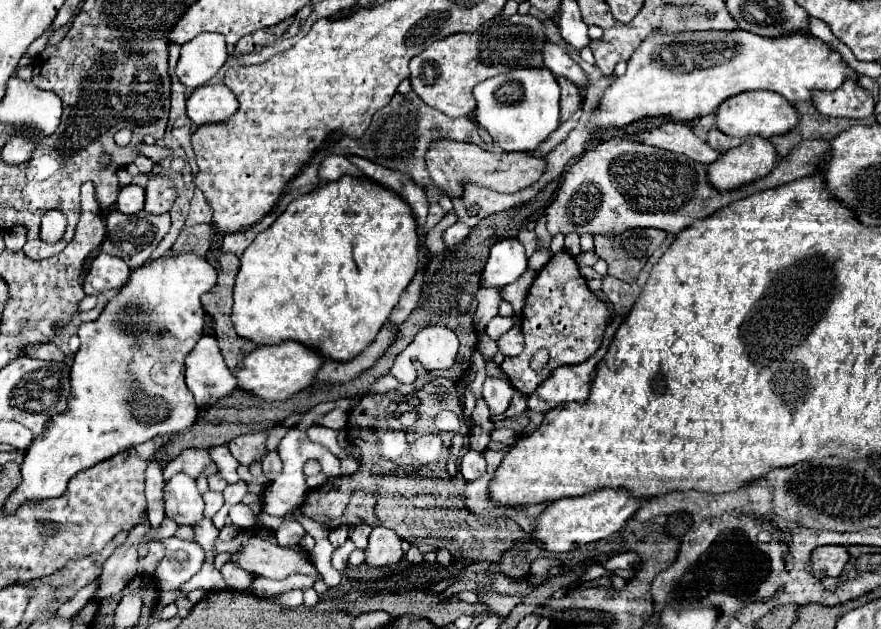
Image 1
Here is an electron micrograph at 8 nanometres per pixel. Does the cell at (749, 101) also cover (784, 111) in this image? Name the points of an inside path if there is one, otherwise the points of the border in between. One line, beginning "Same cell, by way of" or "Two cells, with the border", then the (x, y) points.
Same cell, by way of (767, 110)

